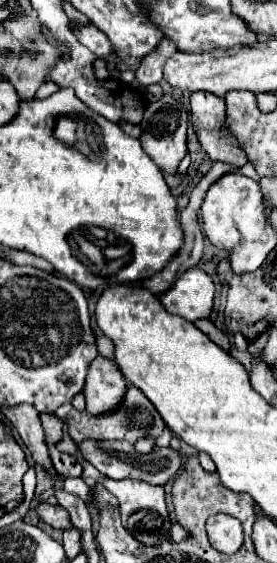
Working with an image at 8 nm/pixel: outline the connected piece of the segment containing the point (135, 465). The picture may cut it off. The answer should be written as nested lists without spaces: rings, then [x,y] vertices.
[[[85,440],[79,444],[81,454],[87,462],[91,462],[101,474],[105,474],[107,478],[115,478],[115,480],[123,480],[123,478],[137,478],[155,486],[165,484],[167,480],[171,480],[173,476],[177,476],[181,472],[183,466],[183,454],[179,450],[173,448],[157,448],[149,454],[137,454],[133,444],[129,442],[109,442],[109,440]]]

